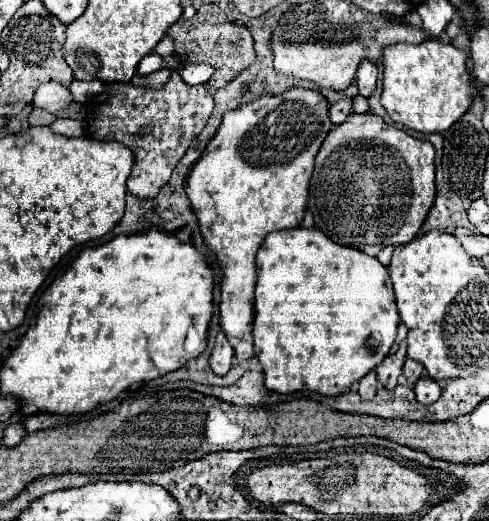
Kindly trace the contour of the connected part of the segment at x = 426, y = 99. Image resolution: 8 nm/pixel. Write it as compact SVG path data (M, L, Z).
M425 39L419 45L397 43L383 49L383 91L381 105L389 117L421 133L447 131L471 105L471 81L465 67L465 51L439 39Z

